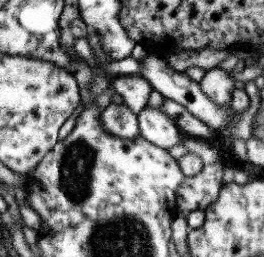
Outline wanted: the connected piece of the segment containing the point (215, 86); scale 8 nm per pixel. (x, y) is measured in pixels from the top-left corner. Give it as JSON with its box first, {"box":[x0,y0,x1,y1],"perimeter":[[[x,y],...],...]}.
{"box":[198,67,235,106],"perimeter":[[[220,67],[212,68],[204,72],[198,85],[200,90],[206,94],[208,100],[218,106],[230,105],[230,98],[234,89],[235,78],[230,76],[230,70],[222,70]]]}

